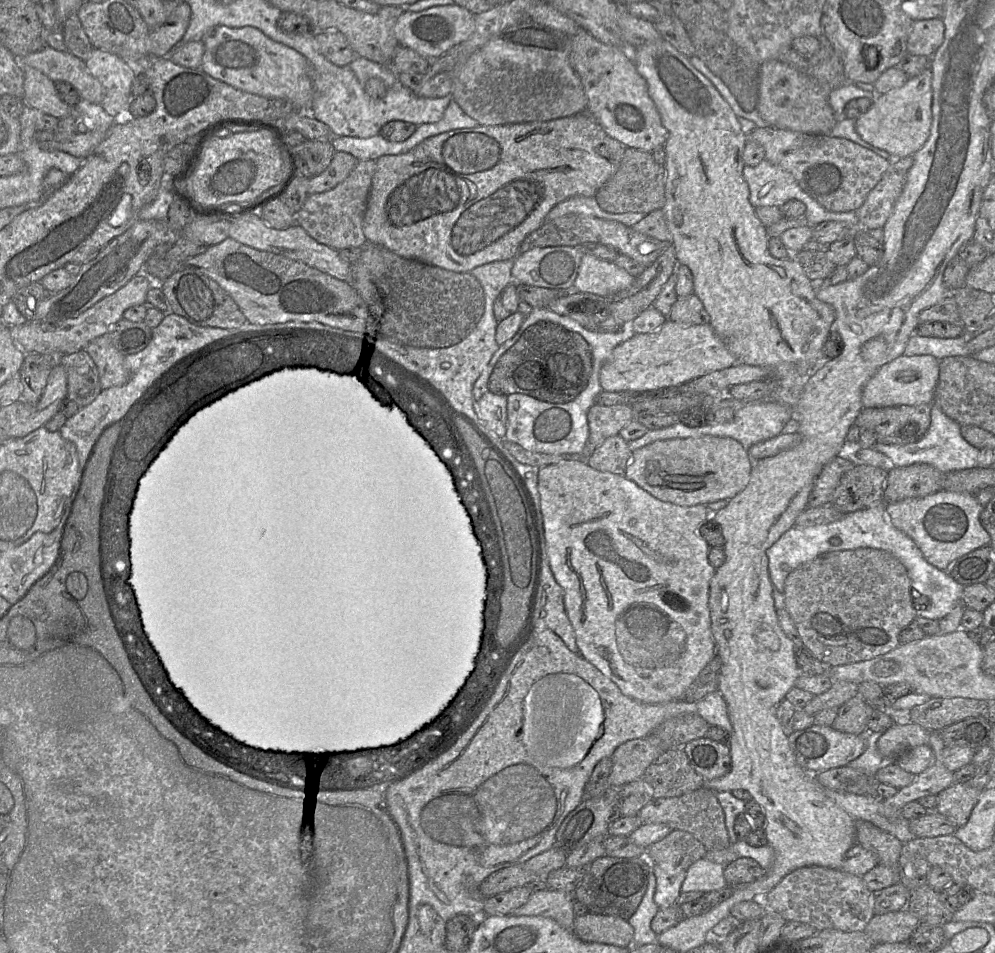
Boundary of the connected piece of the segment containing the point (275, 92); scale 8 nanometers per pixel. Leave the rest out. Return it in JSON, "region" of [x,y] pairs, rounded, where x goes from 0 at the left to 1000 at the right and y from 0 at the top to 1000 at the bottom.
{"region":[[[217,27],[202,41],[205,57],[201,71],[227,88],[269,103],[291,106],[301,116],[312,116],[315,88],[309,62],[297,52],[276,44],[255,28]]]}

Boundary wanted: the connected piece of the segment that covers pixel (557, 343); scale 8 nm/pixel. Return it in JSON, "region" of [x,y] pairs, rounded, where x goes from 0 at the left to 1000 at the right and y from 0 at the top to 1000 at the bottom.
{"region":[[[543,337],[524,344],[521,357],[503,375],[490,400],[490,410],[512,416],[522,412],[553,423],[577,420],[590,405],[596,384],[592,360],[567,341]]]}

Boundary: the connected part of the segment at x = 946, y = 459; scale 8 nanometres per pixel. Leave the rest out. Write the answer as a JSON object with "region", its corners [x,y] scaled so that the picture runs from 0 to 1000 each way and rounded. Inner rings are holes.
{"region":[[[937,424],[936,445],[931,456],[923,464],[911,467],[893,467],[881,465],[878,471],[895,482],[899,490],[914,489],[917,487],[933,487],[952,497],[974,491],[982,491],[984,473],[975,467],[966,456],[966,446],[950,435],[946,429]]]}

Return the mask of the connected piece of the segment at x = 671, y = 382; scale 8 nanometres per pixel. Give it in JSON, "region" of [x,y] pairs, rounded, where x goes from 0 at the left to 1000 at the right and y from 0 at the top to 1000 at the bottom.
{"region":[[[670,336],[661,346],[635,350],[619,363],[604,385],[602,399],[609,411],[667,409],[740,382],[740,375],[713,339],[690,341]]]}

